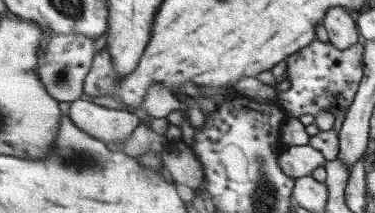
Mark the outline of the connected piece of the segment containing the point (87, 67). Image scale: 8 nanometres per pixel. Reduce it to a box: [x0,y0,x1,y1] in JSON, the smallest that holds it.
[36,33,96,101]

